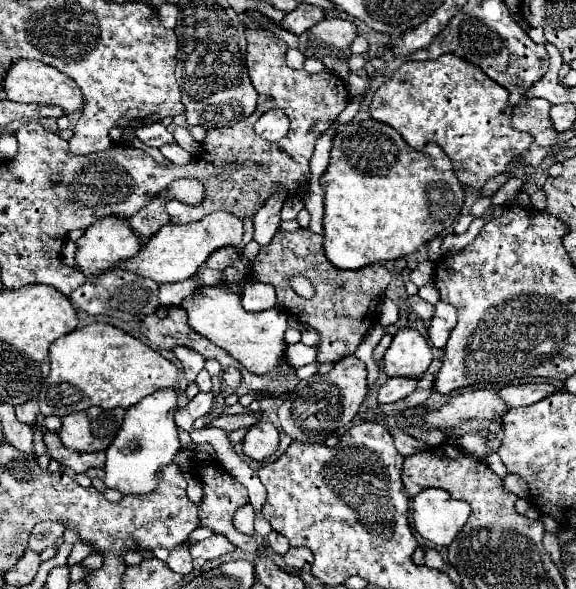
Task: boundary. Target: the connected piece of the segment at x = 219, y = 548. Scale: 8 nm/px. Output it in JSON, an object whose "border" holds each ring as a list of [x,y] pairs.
{"border":[[[213,534],[211,538],[201,540],[201,542],[197,542],[197,544],[191,546],[191,558],[215,560],[215,558],[221,558],[221,556],[225,556],[225,554],[231,554],[233,550],[235,550],[233,544],[231,544],[225,536]]]}

